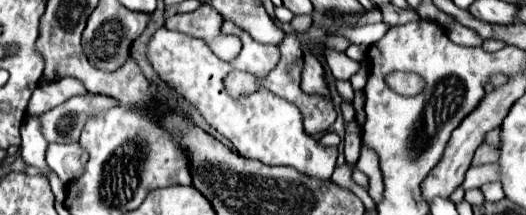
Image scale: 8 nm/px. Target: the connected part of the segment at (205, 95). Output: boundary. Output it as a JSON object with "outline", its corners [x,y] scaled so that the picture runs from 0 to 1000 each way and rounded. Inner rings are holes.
{"outline":[[[437,98],[422,107],[422,153],[452,163],[460,181],[460,237],[441,293],[418,284],[384,181],[338,144],[319,144],[316,126],[304,126],[285,172],[278,256],[300,358],[335,442],[350,451],[365,498],[373,498],[376,526],[414,619],[422,619],[460,730],[479,730],[506,767],[551,767],[578,814],[601,833],[627,833],[639,767],[643,684],[616,684],[605,647],[586,628],[574,581],[574,526],[563,488],[540,470],[536,451],[525,451],[517,423],[502,405],[456,460],[441,460],[426,414],[422,367],[433,349],[433,330],[445,321],[475,330],[487,358],[506,358],[529,302],[532,228],[521,209],[498,209],[483,191],[471,153],[464,153],[464,135],[441,116]]]}

